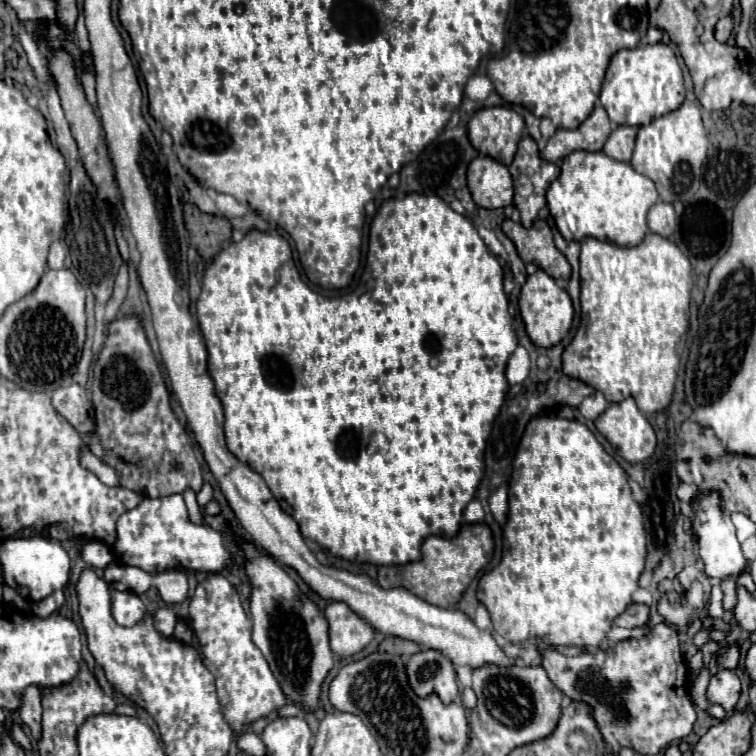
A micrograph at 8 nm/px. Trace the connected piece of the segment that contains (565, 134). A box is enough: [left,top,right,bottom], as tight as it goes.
[542,104,612,162]

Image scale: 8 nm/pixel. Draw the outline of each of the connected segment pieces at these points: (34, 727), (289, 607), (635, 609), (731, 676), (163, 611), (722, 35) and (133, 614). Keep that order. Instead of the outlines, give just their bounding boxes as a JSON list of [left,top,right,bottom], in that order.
[[20,688,42,740],[242,544,334,712],[614,604,648,628],[708,670,740,712],[154,608,176,636],[714,16,732,42],[110,588,144,626]]

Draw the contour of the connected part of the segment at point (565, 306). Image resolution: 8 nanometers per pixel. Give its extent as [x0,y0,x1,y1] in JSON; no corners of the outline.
[518,268,574,348]

